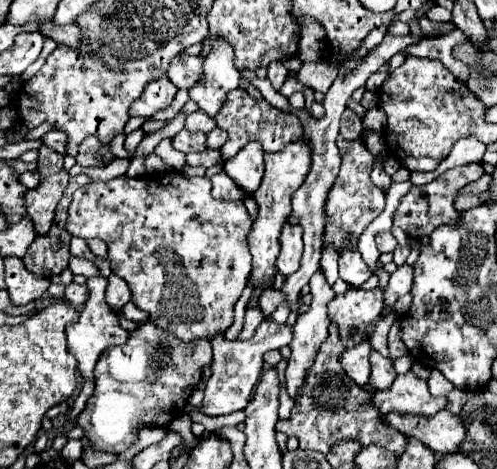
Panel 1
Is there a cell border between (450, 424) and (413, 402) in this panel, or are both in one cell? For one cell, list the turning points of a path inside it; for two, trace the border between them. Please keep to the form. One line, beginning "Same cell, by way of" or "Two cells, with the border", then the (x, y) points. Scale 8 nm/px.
Two cells, with the border (384, 416), (392, 414), (393, 411), (399, 413), (414, 413), (417, 415), (431, 416), (436, 415), (439, 411), (442, 411), (443, 409), (446, 409)

